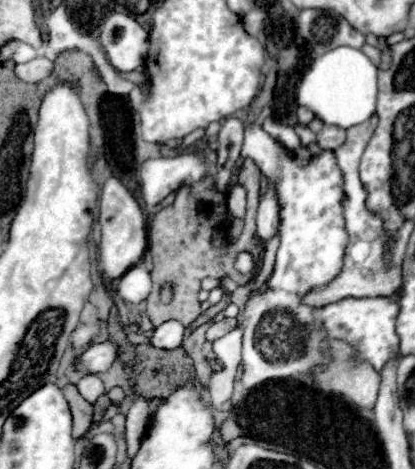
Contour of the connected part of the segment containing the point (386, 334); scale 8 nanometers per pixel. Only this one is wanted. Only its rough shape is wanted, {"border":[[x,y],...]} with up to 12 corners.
{"border":[[345,299],[317,309],[329,337],[375,371],[397,353],[397,301]]}

